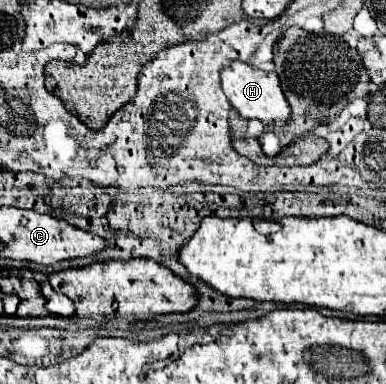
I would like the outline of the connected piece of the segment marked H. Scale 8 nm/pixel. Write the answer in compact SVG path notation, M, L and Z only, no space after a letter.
M233 62L221 70L221 86L231 106L247 120L255 118L255 120L261 120L263 124L283 124L291 116L289 102L283 96L277 74L273 72L263 72L245 62Z

